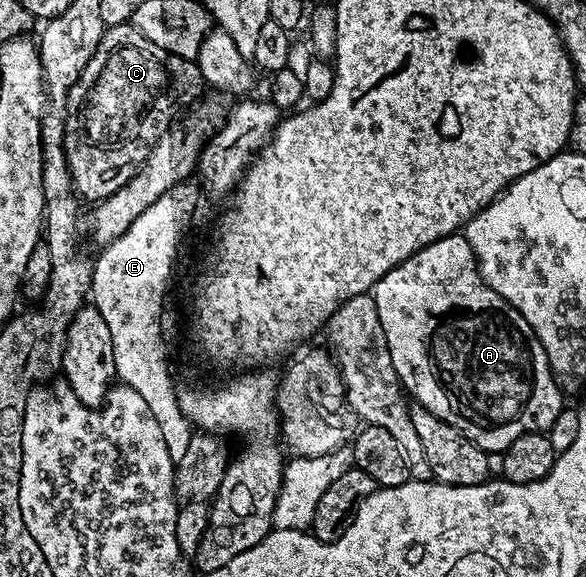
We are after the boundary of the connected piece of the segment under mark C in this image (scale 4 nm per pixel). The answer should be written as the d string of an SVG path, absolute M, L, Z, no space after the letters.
M130 22L110 25L104 31L93 58L89 58L89 66L85 66L81 78L67 95L63 149L75 195L84 201L98 202L117 194L121 186L128 184L139 173L153 146L166 132L171 131L180 119L179 112L186 113L200 99L198 96L203 90L205 83L195 60L186 60L177 54L169 54L169 50L161 50L161 46L153 46L153 42L149 42L149 38L145 38L145 34L138 32Z

